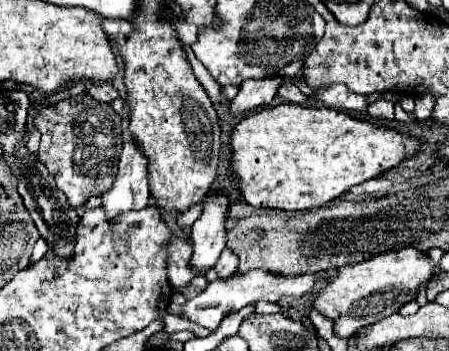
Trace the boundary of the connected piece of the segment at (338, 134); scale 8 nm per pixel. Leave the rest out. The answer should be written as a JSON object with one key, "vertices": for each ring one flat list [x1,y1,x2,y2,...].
{"vertices":[[282,103,272,109,256,111,244,117,232,131,232,171,238,173,238,189,244,195,244,201,254,207,272,207,284,211,304,211,316,209,324,203,344,195,350,187,370,181,384,171,396,167,404,159,414,157,424,139,400,133,390,127,380,127,372,121,354,119,352,115,330,109,330,107,300,107,292,103]]}

